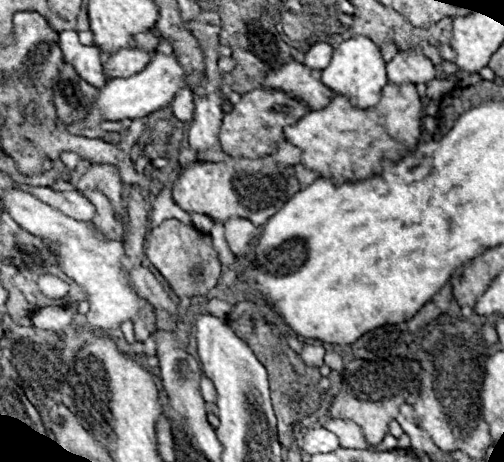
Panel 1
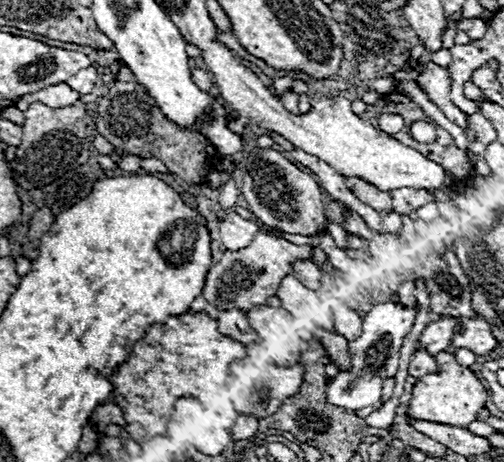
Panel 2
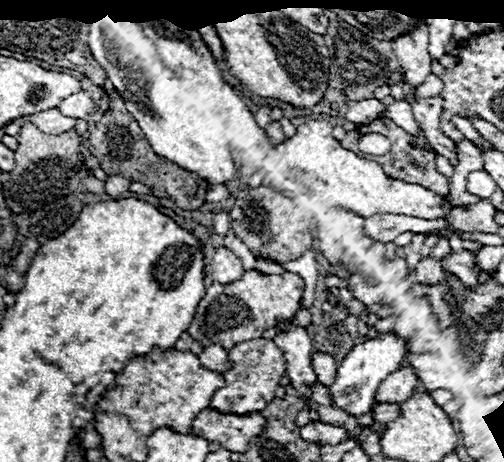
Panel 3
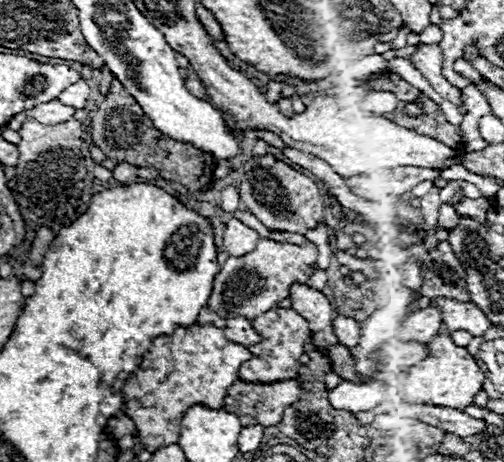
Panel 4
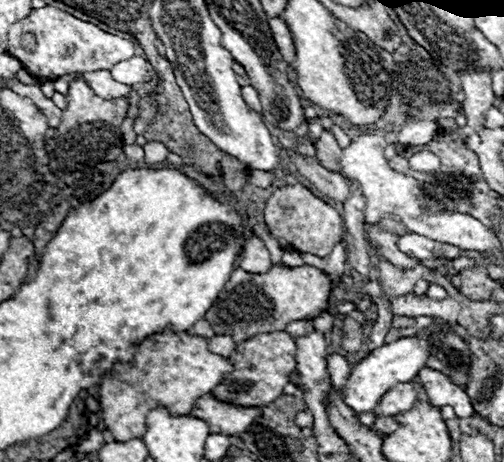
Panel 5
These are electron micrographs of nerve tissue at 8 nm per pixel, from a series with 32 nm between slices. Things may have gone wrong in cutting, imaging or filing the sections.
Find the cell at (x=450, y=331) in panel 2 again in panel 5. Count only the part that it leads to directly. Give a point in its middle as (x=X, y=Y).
(x=401, y=397)

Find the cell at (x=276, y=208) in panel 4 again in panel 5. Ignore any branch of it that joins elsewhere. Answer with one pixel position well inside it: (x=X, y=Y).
(x=296, y=220)

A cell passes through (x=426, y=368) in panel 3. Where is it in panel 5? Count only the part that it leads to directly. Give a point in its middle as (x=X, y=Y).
(x=441, y=391)

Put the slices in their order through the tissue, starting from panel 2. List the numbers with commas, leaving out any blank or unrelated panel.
2, 4, 3, 1, 5

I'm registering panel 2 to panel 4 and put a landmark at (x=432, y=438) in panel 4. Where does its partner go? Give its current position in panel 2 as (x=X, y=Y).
(x=432, y=453)

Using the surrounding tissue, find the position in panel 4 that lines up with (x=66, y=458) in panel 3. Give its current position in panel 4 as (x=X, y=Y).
(x=99, y=446)

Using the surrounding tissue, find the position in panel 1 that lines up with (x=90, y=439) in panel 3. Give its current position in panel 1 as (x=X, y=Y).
(x=429, y=124)

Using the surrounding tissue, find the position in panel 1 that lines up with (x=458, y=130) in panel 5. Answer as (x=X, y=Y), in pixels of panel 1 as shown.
(x=12, y=311)

